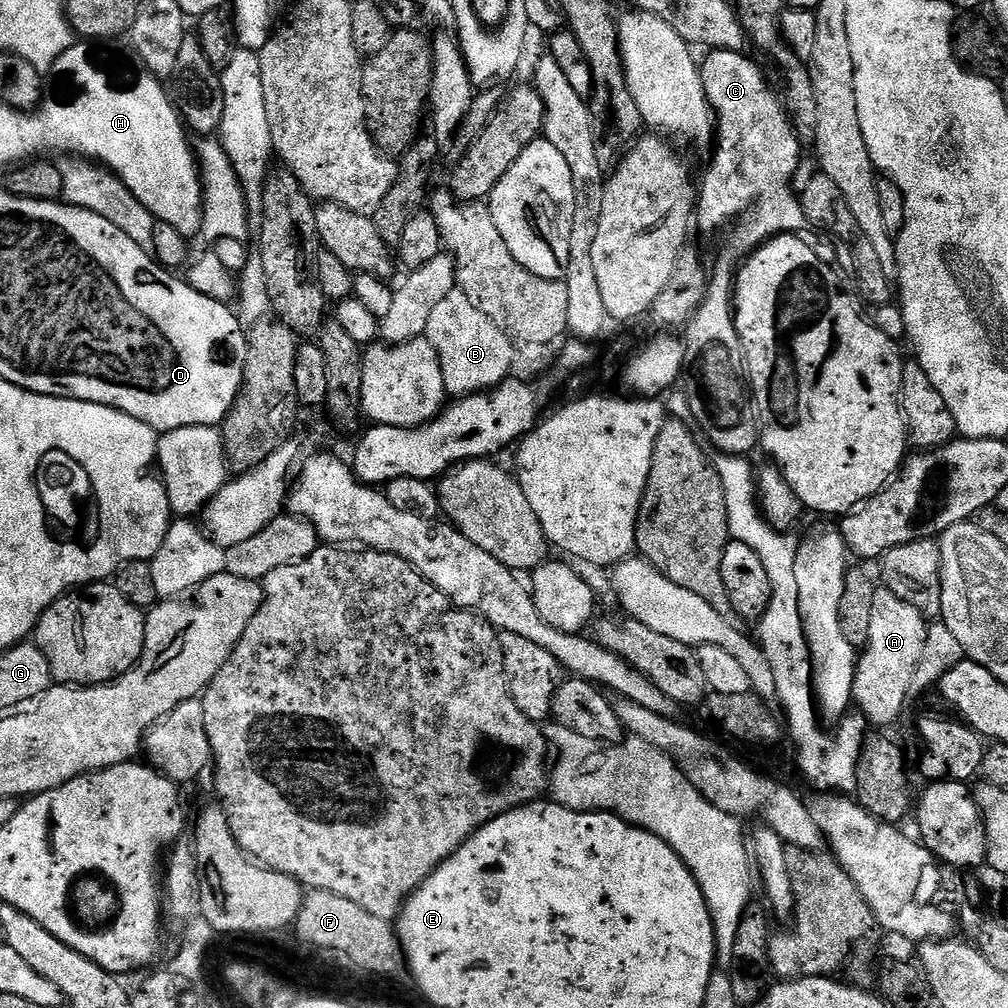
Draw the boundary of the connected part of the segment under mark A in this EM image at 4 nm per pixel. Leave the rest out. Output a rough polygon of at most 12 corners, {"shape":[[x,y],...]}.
{"shape":[[877,587],[855,707],[892,724],[912,692],[926,618]]}

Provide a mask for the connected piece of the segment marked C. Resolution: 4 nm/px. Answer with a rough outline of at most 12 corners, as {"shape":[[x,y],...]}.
{"shape":[[755,59],[698,67],[714,149],[698,228],[740,220],[686,325],[696,424],[758,444],[734,319],[740,252],[809,227],[802,141]]}

